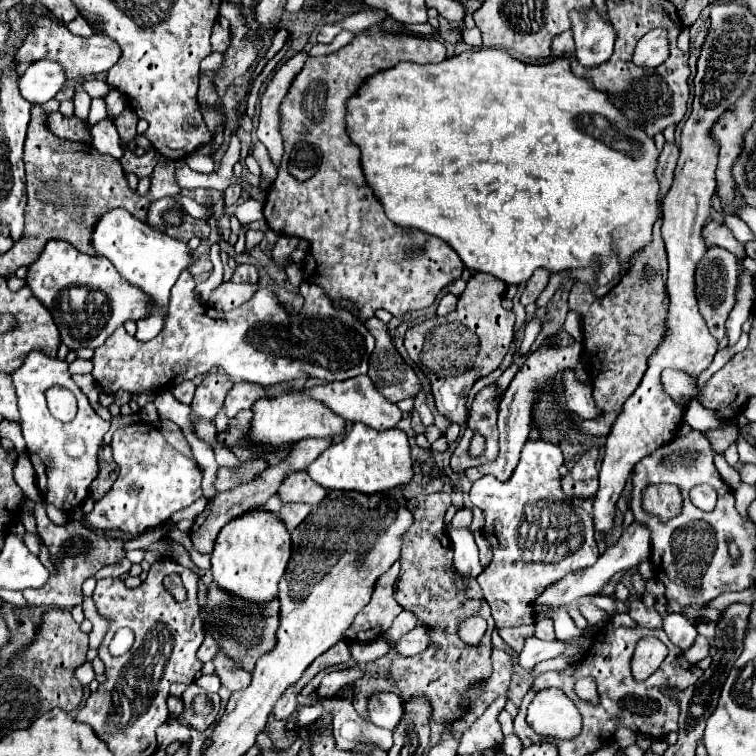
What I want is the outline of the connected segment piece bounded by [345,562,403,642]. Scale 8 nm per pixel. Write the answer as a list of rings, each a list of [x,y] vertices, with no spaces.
[[[395,562],[375,584],[371,602],[355,616],[345,640],[347,642],[369,642],[387,632],[393,620],[403,610],[393,598],[393,584],[399,576],[399,562]]]

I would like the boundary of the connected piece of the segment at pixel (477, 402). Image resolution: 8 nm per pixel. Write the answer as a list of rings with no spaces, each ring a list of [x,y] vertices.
[[[495,384],[485,386],[473,400],[471,412],[469,412],[469,432],[481,434],[485,438],[485,450],[477,458],[469,458],[467,462],[459,462],[457,470],[465,472],[471,466],[487,464],[497,458],[499,442],[497,442],[497,412],[499,406],[495,404]]]

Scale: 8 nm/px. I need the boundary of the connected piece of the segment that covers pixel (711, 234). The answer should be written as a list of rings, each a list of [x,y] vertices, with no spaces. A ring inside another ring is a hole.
[[[707,222],[705,228],[703,228],[703,238],[707,244],[713,244],[713,246],[721,246],[725,250],[729,250],[731,254],[735,254],[739,260],[745,258],[745,248],[741,242],[737,242],[733,238],[733,232],[727,228],[727,226],[721,226],[717,222]]]

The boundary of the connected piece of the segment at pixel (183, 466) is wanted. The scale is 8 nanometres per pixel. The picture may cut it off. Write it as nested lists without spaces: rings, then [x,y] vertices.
[[[139,422],[115,430],[113,456],[119,464],[119,478],[87,516],[95,528],[119,528],[131,534],[143,534],[147,528],[169,522],[173,512],[201,498],[199,466],[185,460],[155,426]]]

